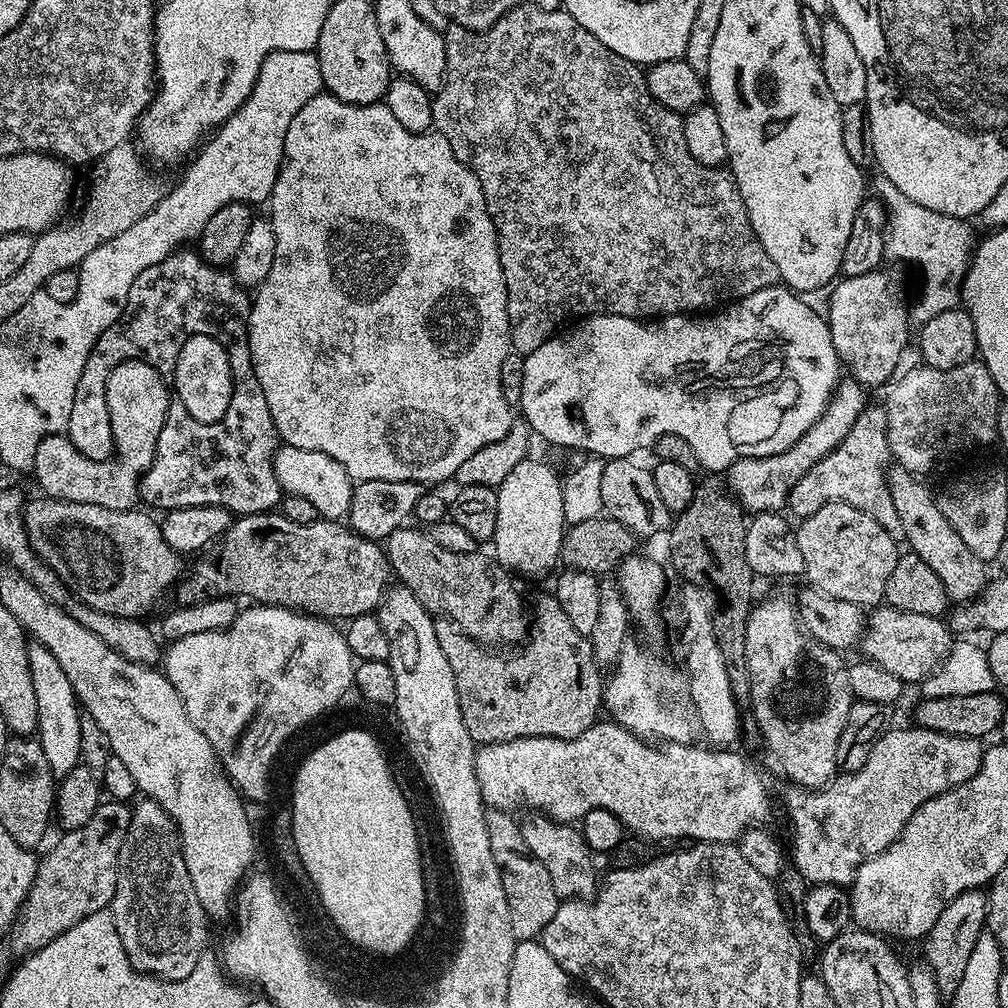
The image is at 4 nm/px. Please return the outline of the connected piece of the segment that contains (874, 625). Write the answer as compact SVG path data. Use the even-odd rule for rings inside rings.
M887 606L873 607L871 612L858 648L873 664L882 666L882 670L890 670L890 674L904 681L905 685L919 685L927 680L952 649L953 633L941 617L910 614Z

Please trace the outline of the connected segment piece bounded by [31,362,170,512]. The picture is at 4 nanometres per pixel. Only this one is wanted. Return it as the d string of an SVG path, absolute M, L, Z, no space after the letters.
M122 362L114 367L109 380L104 387L104 397L108 407L110 426L113 427L113 442L115 444L114 458L106 460L91 460L86 458L73 446L67 435L47 436L38 442L38 450L34 454L34 466L31 475L36 476L36 484L41 488L45 497L54 500L65 500L71 504L89 504L90 506L102 506L106 510L118 510L126 512L137 507L142 496L142 477L156 459L156 443L158 434L166 422L168 413L168 401L162 378L154 374L151 368L134 366L130 362Z

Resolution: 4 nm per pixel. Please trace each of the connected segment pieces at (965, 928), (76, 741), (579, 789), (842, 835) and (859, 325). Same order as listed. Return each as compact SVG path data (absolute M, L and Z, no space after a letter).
M971 888L969 892L958 894L938 914L938 922L929 930L924 944L923 963L934 974L937 989L945 998L955 996L962 982L962 974L966 974L966 962L970 962L970 954L974 954L974 946L986 928L988 918L988 894L979 888Z
M30 640L27 644L27 662L30 665L30 678L33 679L34 694L37 697L39 726L36 734L52 775L59 780L81 763L80 703L66 672L58 663L57 656L51 654L46 646Z
M597 722L588 728L578 738L559 740L558 738L518 738L501 744L482 744L476 749L476 773L478 784L482 790L482 798L488 808L503 808L517 810L523 804L529 804L532 810L550 817L551 820L561 822L579 822L590 810L610 810L620 821L625 829L636 836L645 836L648 840L684 840L680 842L707 842L709 844L731 844L739 841L740 837L753 826L767 825L767 820L772 816L772 792L768 789L768 780L764 772L752 760L732 752L736 750L713 750L708 746L693 746L690 744L668 744L657 746L655 743L642 740L630 730L626 730L615 722Z
M915 726L889 727L878 738L878 742L874 742L874 750L870 750L870 758L866 758L866 766L862 766L862 770L837 775L831 784L819 790L792 790L796 792L789 794L788 816L792 819L790 860L796 863L795 871L809 885L851 885L862 862L882 854L882 850L891 846L900 837L906 822L910 822L912 813L935 796L974 778L983 757L981 741L974 736L951 736Z
M875 270L857 276L844 276L836 284L826 315L828 329L834 342L834 350L850 371L851 379L872 390L879 384L892 380L894 366L898 366L898 354L909 347L908 328L910 312L900 301L894 285L883 270Z

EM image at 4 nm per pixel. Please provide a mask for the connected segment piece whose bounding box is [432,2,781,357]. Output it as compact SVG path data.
M521 2L517 8L511 8L505 16L498 18L498 22L494 22L488 28L477 30L475 28L464 28L460 24L449 23L448 28L442 35L444 37L444 45L446 46L446 70L444 71L442 86L434 93L432 123L435 131L439 132L440 135L447 138L450 142L450 146L454 150L458 162L466 165L476 175L478 182L482 186L482 194L486 198L488 213L496 227L496 241L498 242L498 250L500 251L500 265L504 271L504 281L506 282L508 317L510 318L510 326L512 327L511 351L518 352L523 357L529 356L543 340L549 340L551 336L557 335L565 327L564 320L572 322L577 318L583 318L585 316L633 316L636 320L642 320L645 318L663 318L681 314L700 314L705 310L715 309L712 308L715 304L724 306L729 302L746 298L758 290L777 287L781 283L778 266L774 266L774 262L770 259L770 254L766 254L762 242L756 240L754 230L750 226L750 214L746 214L746 202L742 202L742 194L738 190L736 180L732 176L731 171L721 170L720 168L703 168L694 158L694 154L690 154L690 150L686 146L683 119L677 113L671 112L666 106L659 104L650 94L645 69L641 65L630 62L618 54L614 54L614 50L602 46L602 42L598 42L598 38L594 38L594 34L590 34L590 30L586 30L586 26L579 24L569 12L563 10L558 12L538 10L538 6L534 6L531 2Z

